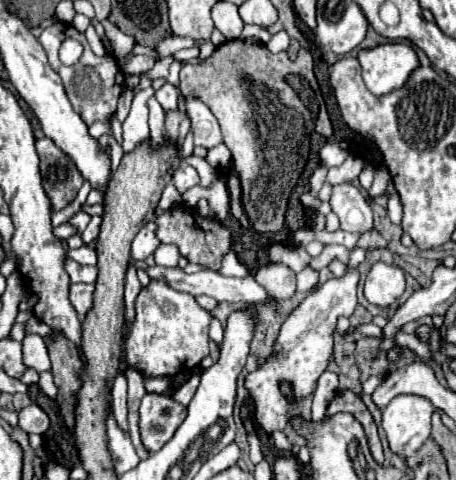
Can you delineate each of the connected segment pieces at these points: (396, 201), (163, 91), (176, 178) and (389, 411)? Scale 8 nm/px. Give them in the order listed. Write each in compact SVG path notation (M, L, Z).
M391 194L389 200L387 200L387 214L389 214L389 218L391 218L393 224L401 224L402 208L399 196L397 196L397 194Z
M165 84L163 88L159 88L155 92L155 98L163 106L165 114L169 114L169 112L173 112L173 108L177 108L177 90L171 84Z
M179 164L179 168L173 172L173 184L179 190L179 194L183 194L199 184L199 174L189 164Z
M395 396L387 408L383 408L383 418L381 426L385 430L389 448L393 454L401 458L413 456L429 438L431 432L431 414L433 414L433 404L421 396Z

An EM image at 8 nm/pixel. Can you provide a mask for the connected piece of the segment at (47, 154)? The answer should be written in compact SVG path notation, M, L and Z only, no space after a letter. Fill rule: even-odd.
M41 138L35 142L35 146L41 160L43 188L53 204L53 210L61 210L73 202L83 184L83 178L69 156L65 156L65 152L61 152L53 140Z

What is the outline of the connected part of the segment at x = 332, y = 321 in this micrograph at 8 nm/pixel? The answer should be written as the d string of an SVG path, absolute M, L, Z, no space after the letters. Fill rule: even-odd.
M349 270L343 278L333 280L333 282L325 282L319 284L291 314L289 318L283 322L279 336L273 342L273 354L253 372L249 372L245 376L245 388L255 404L255 422L271 436L273 432L283 432L289 424L289 412L293 408L297 408L305 396L313 394L317 388L317 378L321 376L321 372L327 370L331 354L333 354L333 332L337 328L337 318L339 316L351 316L355 306L357 306L357 282L359 282L359 272L357 270ZM281 384L289 384L291 386L291 394L285 396L281 394Z

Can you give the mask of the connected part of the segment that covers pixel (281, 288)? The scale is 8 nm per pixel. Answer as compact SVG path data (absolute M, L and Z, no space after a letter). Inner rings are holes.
M269 262L257 268L253 278L267 290L267 296L271 300L287 300L295 294L295 274L285 264Z

